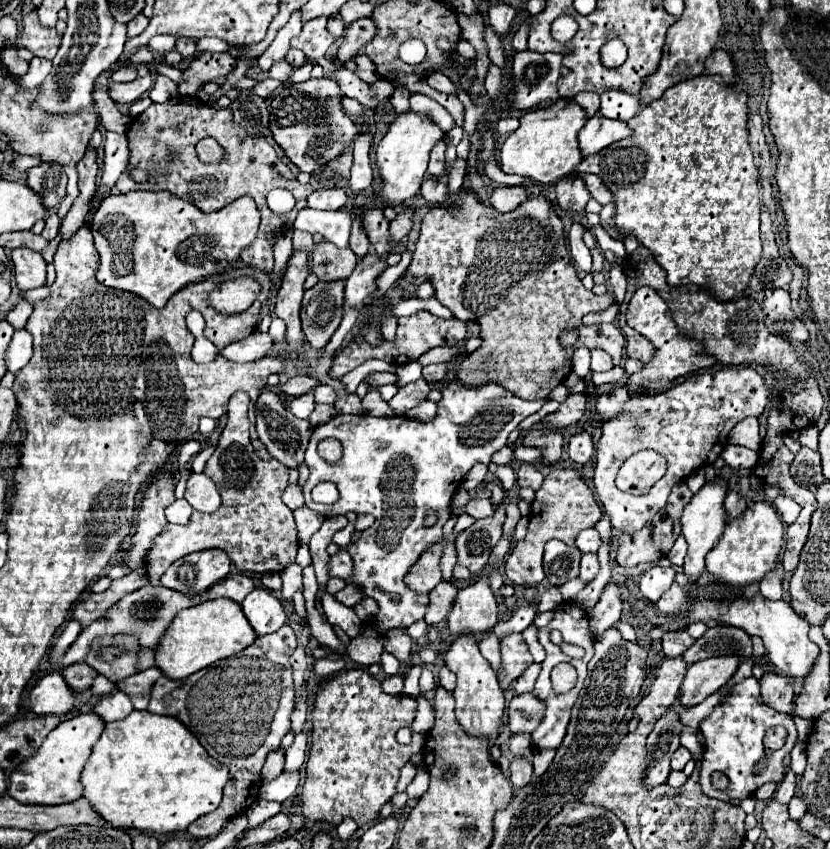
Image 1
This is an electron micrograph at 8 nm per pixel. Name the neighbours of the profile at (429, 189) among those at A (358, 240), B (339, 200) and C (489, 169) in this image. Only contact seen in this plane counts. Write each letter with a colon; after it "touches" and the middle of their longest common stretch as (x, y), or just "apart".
A: apart
B: apart
C: apart

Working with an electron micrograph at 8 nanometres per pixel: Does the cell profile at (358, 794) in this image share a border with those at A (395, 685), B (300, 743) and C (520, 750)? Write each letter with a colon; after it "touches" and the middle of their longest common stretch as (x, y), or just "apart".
A: touches (388, 692)
B: touches (307, 747)
C: apart

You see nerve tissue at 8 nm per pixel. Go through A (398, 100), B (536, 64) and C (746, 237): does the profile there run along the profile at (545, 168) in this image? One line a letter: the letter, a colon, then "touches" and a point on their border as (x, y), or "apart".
A: apart
B: touches (543, 104)
C: touches (579, 164)

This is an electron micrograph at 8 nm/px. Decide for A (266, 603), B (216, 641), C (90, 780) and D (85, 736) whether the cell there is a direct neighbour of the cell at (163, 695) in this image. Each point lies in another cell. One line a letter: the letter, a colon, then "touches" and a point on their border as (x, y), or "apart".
A: touches (273, 631)
B: touches (233, 655)
C: touches (207, 752)
D: apart

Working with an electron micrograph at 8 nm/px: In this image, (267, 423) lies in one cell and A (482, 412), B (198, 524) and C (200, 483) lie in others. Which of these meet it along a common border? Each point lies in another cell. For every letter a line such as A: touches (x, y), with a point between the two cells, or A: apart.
A: touches (307, 445)
B: touches (281, 464)
C: apart

